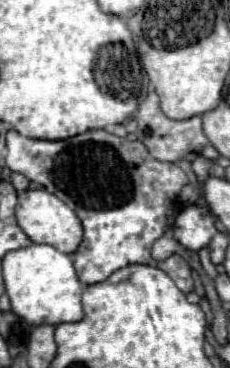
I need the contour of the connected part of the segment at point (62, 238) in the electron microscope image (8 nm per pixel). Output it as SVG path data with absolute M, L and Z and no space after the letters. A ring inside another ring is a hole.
M44 188L26 190L26 192L18 194L16 220L32 242L50 244L50 246L54 246L56 250L60 250L64 254L74 254L76 248L82 242L82 224L80 224L78 216L74 214L74 210L70 210L60 198L46 192Z

